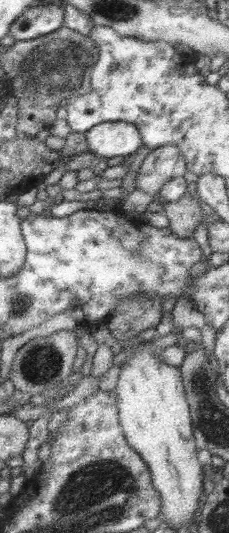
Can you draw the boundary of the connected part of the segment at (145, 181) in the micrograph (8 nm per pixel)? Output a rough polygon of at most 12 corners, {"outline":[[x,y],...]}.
{"outline":[[178,145],[153,150],[135,180],[156,197],[189,171]]}

